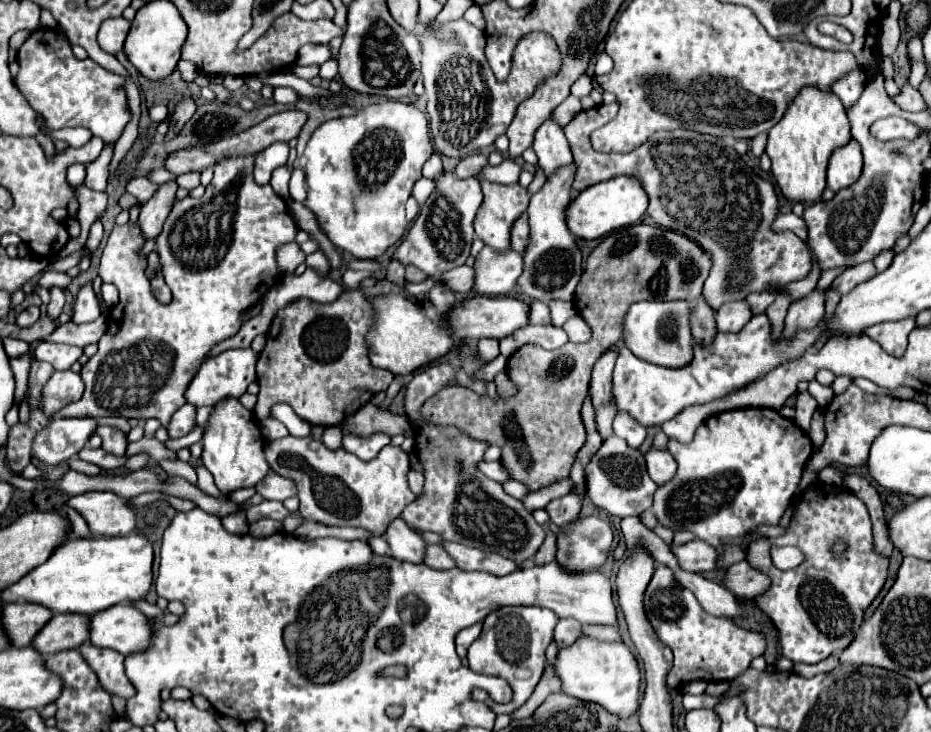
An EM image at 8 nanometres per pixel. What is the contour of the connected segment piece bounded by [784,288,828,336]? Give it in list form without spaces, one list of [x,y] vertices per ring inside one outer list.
[[[814,288],[800,300],[794,300],[786,314],[784,332],[792,336],[796,328],[814,328],[824,318],[824,304],[826,304],[828,290]]]

